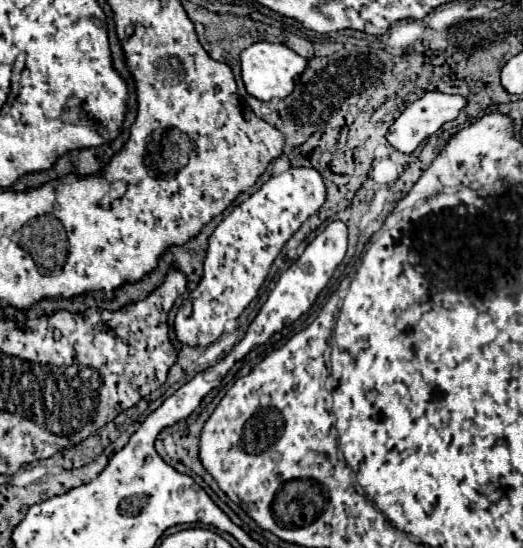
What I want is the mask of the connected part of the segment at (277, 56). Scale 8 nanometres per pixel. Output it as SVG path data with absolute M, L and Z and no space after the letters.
M257 42L253 46L249 46L247 50L241 52L241 78L243 84L247 88L247 92L261 100L273 100L273 98L283 98L287 94L293 92L297 78L301 76L301 72L305 70L307 60L301 58L299 54L295 54L293 50L289 50L283 44L269 44L269 42Z

